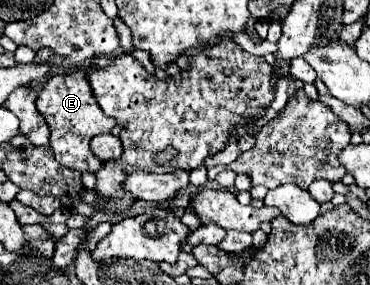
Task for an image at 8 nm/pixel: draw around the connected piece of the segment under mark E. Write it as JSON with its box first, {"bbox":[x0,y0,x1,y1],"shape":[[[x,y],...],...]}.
{"bbox":[37,57,117,173],"shape":[[[93,57],[89,61],[87,67],[83,69],[75,69],[63,75],[53,75],[45,87],[39,91],[37,95],[37,109],[41,111],[41,115],[45,117],[49,129],[51,129],[51,149],[55,159],[71,169],[77,171],[89,171],[89,173],[97,173],[101,169],[103,163],[89,153],[89,141],[95,135],[101,133],[109,133],[117,121],[113,117],[107,117],[101,107],[97,107],[97,101],[93,99],[93,89],[89,87],[89,71],[95,71],[95,67],[107,67],[107,63],[111,63],[111,59],[115,57]]]}

